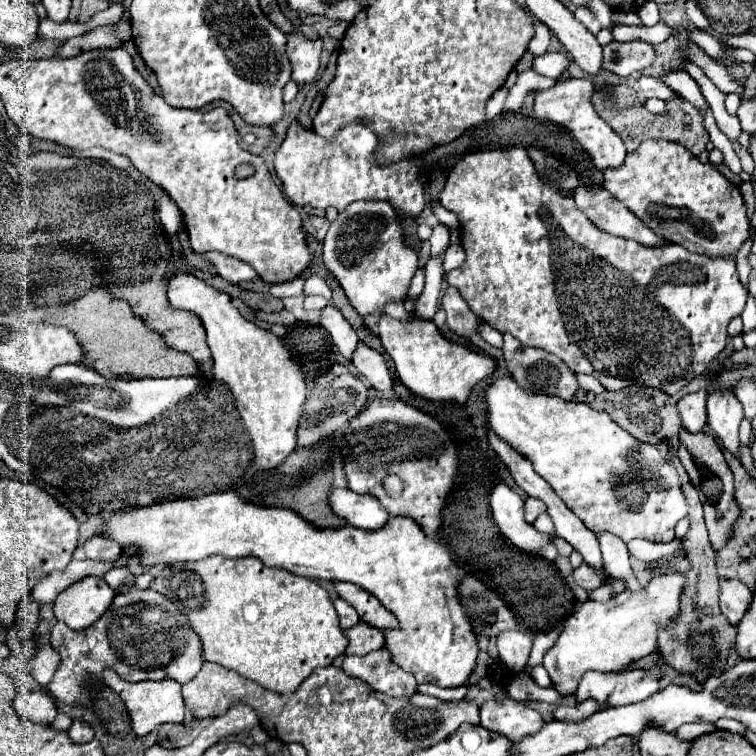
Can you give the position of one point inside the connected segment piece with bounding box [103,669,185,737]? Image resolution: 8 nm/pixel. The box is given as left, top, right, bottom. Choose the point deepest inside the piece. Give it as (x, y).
(150, 703)

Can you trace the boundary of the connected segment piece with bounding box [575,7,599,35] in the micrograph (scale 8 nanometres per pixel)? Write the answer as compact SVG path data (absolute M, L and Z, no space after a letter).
M579 7L577 11L575 11L575 17L593 33L593 35L597 35L597 31L599 31L599 23L597 23L597 19L595 19L595 15L587 9L587 7Z

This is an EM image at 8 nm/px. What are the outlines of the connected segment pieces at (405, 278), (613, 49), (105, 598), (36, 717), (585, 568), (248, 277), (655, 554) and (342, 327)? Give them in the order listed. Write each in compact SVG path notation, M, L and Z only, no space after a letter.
M385 201L351 203L331 223L323 241L323 261L359 315L383 311L387 301L405 301L409 283L417 271L417 253L403 243L399 219Z
M643 41L633 43L609 43L603 47L603 71L611 71L615 75L631 75L649 67L655 59L653 45Z
M85 577L57 595L55 617L71 629L85 629L105 613L113 597L115 591L101 577Z
M19 691L13 705L25 719L41 723L41 725L51 725L51 721L59 713L57 705L53 703L53 699L47 693Z
M585 563L575 569L575 581L577 581L585 591L591 591L591 589L595 589L595 587L601 585L601 577L599 577L589 565L585 565Z
M209 253L209 255L205 255L205 257L215 263L217 273L219 273L223 279L227 279L227 281L231 281L231 283L235 283L235 285L237 285L237 283L245 283L245 281L253 281L253 279L257 277L257 271L255 271L251 265L239 261L237 257L221 255L221 253Z
M631 539L627 543L627 549L637 559L653 561L653 559L659 559L659 557L665 557L665 555L671 555L673 551L677 551L679 543L681 543L679 539L675 539L671 543L653 543L653 541L647 541L647 539Z
M325 307L323 313L321 313L321 325L327 329L327 333L331 335L333 343L337 345L339 353L351 361L351 355L353 351L357 349L357 343L359 343L359 337L357 333L353 331L353 327L345 321L345 317L341 315L339 309L335 307Z

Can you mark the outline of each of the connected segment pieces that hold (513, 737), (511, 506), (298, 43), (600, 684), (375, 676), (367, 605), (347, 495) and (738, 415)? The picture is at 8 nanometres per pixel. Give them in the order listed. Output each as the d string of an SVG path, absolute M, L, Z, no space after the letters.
M505 695L503 699L487 701L481 707L481 725L489 731L505 735L509 741L521 741L525 735L539 733L543 719L525 703L513 701Z
M499 483L491 493L491 511L497 521L497 527L505 539L509 539L515 547L539 553L547 543L547 535L533 531L533 527L523 517L523 499L517 491Z
M301 33L287 35L287 55L293 65L293 81L295 83L309 83L315 79L319 69L323 41L309 41Z
M659 653L659 661L649 671L635 669L635 671L623 671L623 673L597 673L589 671L583 675L577 699L595 699L599 703L617 707L617 705L629 705L649 699L659 691L659 679L663 677L665 659Z
M385 647L363 657L345 655L343 669L347 675L359 677L375 691L381 691L391 697L409 697L417 693L417 681L413 679L413 675L397 667Z
M335 583L335 589L341 599L345 599L349 605L355 607L361 621L365 621L377 629L397 627L397 619L369 591L361 589L353 583Z
M331 489L329 505L335 515L343 517L349 525L359 529L379 529L389 519L375 497L359 495L351 489Z
M711 393L707 399L709 427L721 439L723 447L737 457L739 455L739 425L743 421L743 407L731 393Z

